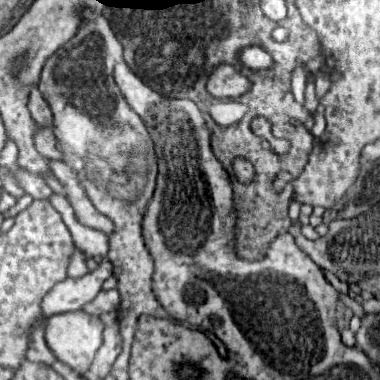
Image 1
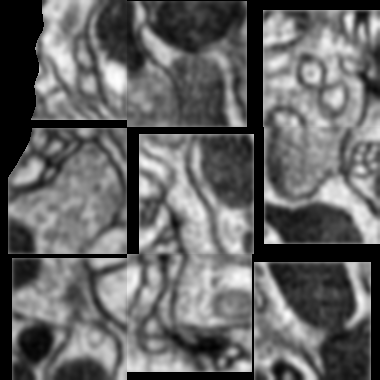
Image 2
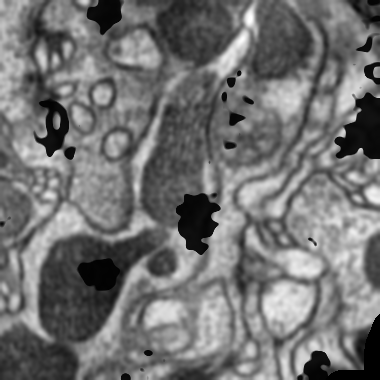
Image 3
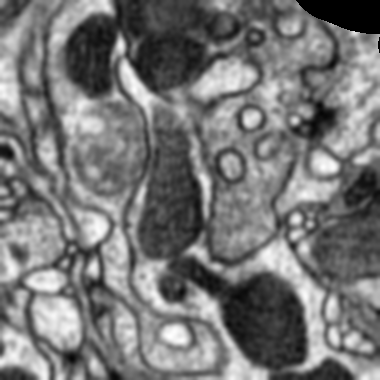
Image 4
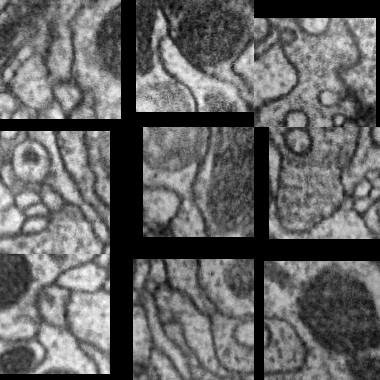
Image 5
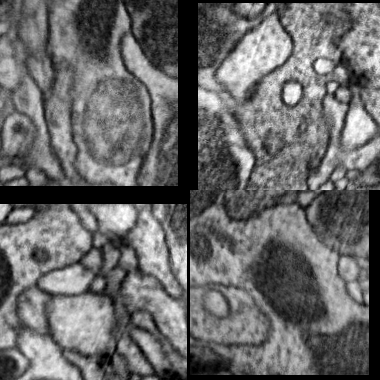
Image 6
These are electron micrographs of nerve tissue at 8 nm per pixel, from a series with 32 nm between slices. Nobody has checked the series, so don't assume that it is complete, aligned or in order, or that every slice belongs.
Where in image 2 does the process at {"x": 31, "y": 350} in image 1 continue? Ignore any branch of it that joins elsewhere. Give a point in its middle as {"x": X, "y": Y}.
{"x": 87, "y": 311}

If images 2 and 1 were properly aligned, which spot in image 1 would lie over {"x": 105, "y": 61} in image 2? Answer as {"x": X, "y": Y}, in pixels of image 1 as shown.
{"x": 62, "y": 110}

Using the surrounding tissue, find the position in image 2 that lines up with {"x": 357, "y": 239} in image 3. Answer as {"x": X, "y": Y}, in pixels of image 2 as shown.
{"x": 45, "y": 229}

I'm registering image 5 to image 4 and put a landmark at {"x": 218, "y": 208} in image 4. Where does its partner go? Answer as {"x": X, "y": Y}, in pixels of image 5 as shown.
{"x": 287, "y": 180}

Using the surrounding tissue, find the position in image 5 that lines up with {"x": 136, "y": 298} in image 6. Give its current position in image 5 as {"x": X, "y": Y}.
{"x": 166, "y": 311}

